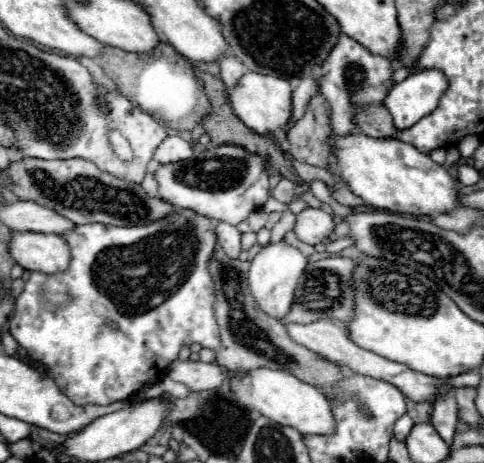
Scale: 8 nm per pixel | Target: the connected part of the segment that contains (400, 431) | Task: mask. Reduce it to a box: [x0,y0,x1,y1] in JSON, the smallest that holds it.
[394,414,414,442]

